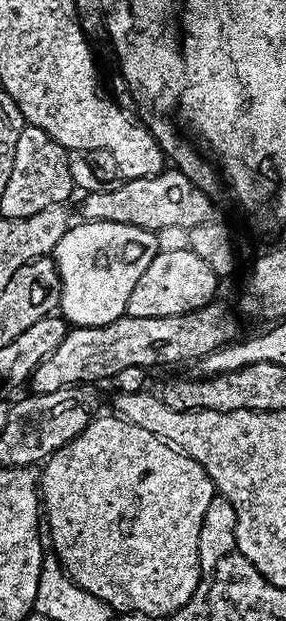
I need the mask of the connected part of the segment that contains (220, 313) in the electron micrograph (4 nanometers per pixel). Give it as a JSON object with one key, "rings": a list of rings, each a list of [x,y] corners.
{"rings":[[[214,300],[207,306],[179,316],[128,316],[106,326],[75,326],[65,333],[63,344],[33,370],[32,393],[59,392],[59,388],[80,382],[101,384],[125,368],[173,366],[176,362],[193,362],[234,341],[238,315]]]}

